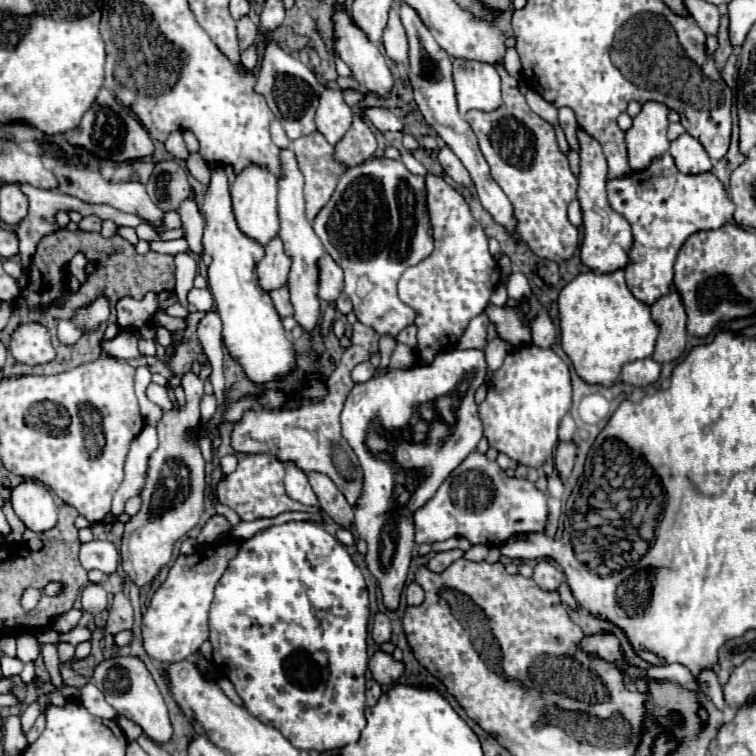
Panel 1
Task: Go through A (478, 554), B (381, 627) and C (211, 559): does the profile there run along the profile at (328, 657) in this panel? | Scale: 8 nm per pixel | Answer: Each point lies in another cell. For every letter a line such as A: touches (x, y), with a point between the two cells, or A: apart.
A: apart
B: touches (369, 626)
C: touches (214, 589)

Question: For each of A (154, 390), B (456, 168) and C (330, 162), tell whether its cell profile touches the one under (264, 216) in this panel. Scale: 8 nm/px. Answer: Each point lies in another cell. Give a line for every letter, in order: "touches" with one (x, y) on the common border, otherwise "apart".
A: apart
B: apart
C: apart

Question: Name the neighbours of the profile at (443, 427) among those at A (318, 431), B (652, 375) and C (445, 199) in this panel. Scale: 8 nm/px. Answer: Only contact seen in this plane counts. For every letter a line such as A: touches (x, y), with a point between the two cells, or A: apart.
A: touches (350, 445)
B: apart
C: touches (435, 357)

